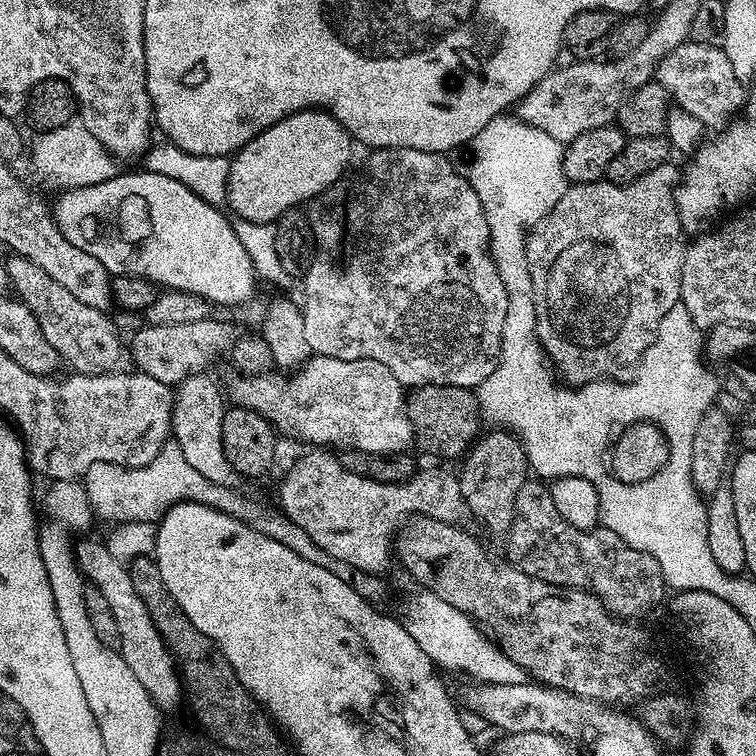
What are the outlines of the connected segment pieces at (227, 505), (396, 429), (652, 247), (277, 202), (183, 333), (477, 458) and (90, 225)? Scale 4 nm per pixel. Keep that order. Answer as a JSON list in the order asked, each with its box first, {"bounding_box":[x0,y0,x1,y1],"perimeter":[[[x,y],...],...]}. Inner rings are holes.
[{"bounding_box":[82,442,338,569],"perimeter":[[[174,442],[164,445],[146,466],[142,468],[124,468],[120,464],[110,462],[94,462],[82,477],[82,483],[87,490],[88,501],[93,513],[109,524],[125,524],[126,522],[157,521],[169,508],[176,503],[192,500],[195,504],[208,505],[220,512],[230,513],[244,524],[258,530],[260,534],[271,537],[280,542],[306,562],[335,569],[338,562],[332,555],[327,554],[312,538],[310,534],[290,522],[289,518],[278,506],[266,506],[260,502],[241,502],[238,498],[222,498],[224,488],[221,484],[210,483],[200,471],[187,462],[186,456]]]},{"bounding_box":[230,355,414,454],"perimeter":[[[311,355],[307,361],[299,368],[291,373],[289,380],[280,381],[273,374],[261,374],[259,376],[237,375],[236,381],[232,384],[232,396],[230,392],[230,400],[233,405],[241,408],[249,408],[254,410],[260,416],[264,417],[273,428],[281,433],[289,432],[292,436],[297,436],[300,440],[305,440],[308,446],[331,446],[336,450],[346,448],[357,448],[358,450],[366,450],[367,452],[377,452],[378,454],[404,454],[409,451],[408,447],[414,444],[414,433],[412,431],[412,423],[406,415],[406,388],[398,382],[398,378],[394,378],[394,374],[390,374],[390,370],[386,370],[386,366],[382,366],[382,362],[374,362],[373,360],[343,360],[342,358],[330,358],[329,356]]]},{"bounding_box":[526,162,686,386],"perimeter":[[[669,162],[642,174],[629,184],[613,184],[611,180],[595,180],[589,184],[574,184],[565,187],[562,198],[550,210],[550,214],[539,225],[538,230],[532,230],[526,236],[526,262],[530,266],[530,278],[534,282],[534,306],[536,307],[536,337],[544,355],[548,357],[555,375],[565,385],[579,386],[595,380],[614,380],[623,377],[624,371],[635,369],[644,357],[645,350],[654,342],[658,322],[670,311],[670,306],[680,303],[680,279],[682,278],[682,262],[686,251],[686,233],[680,225],[678,206],[676,205],[676,185],[682,179],[681,169]]]},{"bounding_box":[227,108,354,223],"perimeter":[[[303,108],[300,112],[290,114],[284,120],[274,122],[274,126],[262,130],[231,157],[228,165],[227,207],[233,208],[241,221],[273,223],[283,212],[299,209],[307,200],[322,195],[331,184],[338,183],[340,175],[347,170],[352,160],[352,148],[354,141],[351,134],[328,112],[319,108]]]},{"bounding_box":[130,318,238,386],"perimeter":[[[215,318],[186,322],[182,326],[145,323],[143,327],[130,339],[132,363],[139,371],[150,374],[150,378],[158,378],[158,382],[169,386],[182,383],[187,376],[207,373],[208,367],[238,339],[238,332],[226,321]]]},{"bounding_box":[458,430,530,542],"perimeter":[[[507,430],[486,432],[463,457],[464,465],[458,471],[458,479],[471,519],[484,523],[484,532],[490,539],[504,542],[514,522],[514,502],[518,498],[518,490],[522,490],[524,483],[530,479],[530,465],[524,445],[517,436]]]},{"bounding_box":[54,172,258,308],"perimeter":[[[136,172],[129,180],[120,180],[121,178],[113,178],[95,184],[94,186],[86,186],[85,188],[69,188],[61,191],[60,197],[54,202],[54,215],[56,224],[62,230],[62,234],[66,234],[66,238],[70,242],[74,242],[74,246],[84,248],[86,254],[94,254],[94,258],[98,258],[98,262],[102,262],[102,266],[106,266],[106,270],[112,276],[137,276],[143,280],[148,280],[152,284],[159,286],[164,290],[173,292],[189,292],[195,296],[201,296],[208,301],[209,305],[225,304],[226,307],[232,308],[235,304],[244,304],[256,292],[256,284],[258,285],[258,277],[254,266],[250,262],[250,254],[246,254],[246,250],[240,241],[241,233],[223,216],[221,209],[210,202],[202,202],[202,198],[198,198],[198,194],[194,194],[194,190],[190,190],[186,186],[182,186],[182,182],[175,175],[167,176],[164,172]]]}]

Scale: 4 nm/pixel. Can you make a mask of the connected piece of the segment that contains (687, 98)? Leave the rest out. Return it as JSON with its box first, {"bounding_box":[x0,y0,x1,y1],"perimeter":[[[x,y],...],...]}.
{"bounding_box":[654,42,748,130],"perimeter":[[[693,42],[678,46],[670,54],[666,54],[664,60],[657,63],[654,80],[668,91],[669,97],[682,111],[698,118],[698,121],[708,130],[725,127],[728,124],[727,117],[734,112],[739,113],[748,97],[747,91],[744,92],[743,81],[735,77],[730,58],[720,46],[700,45]]]}

